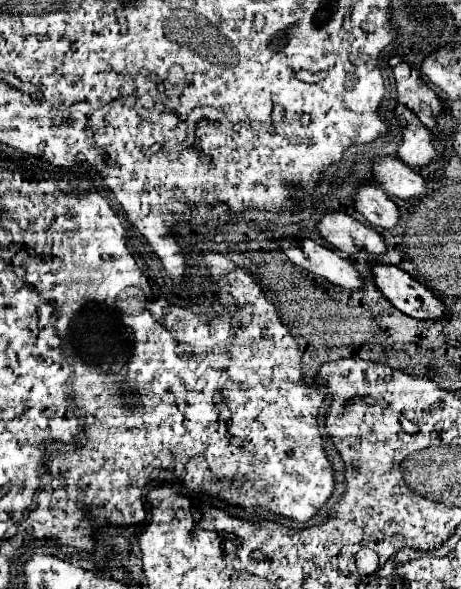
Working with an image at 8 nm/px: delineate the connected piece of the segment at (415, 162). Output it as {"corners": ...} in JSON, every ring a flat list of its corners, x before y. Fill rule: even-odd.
{"corners":[[403,104,395,108,395,118,401,122,401,144,397,158,407,166,425,166,437,160,437,152,431,144,433,134,421,124,421,120]]}

